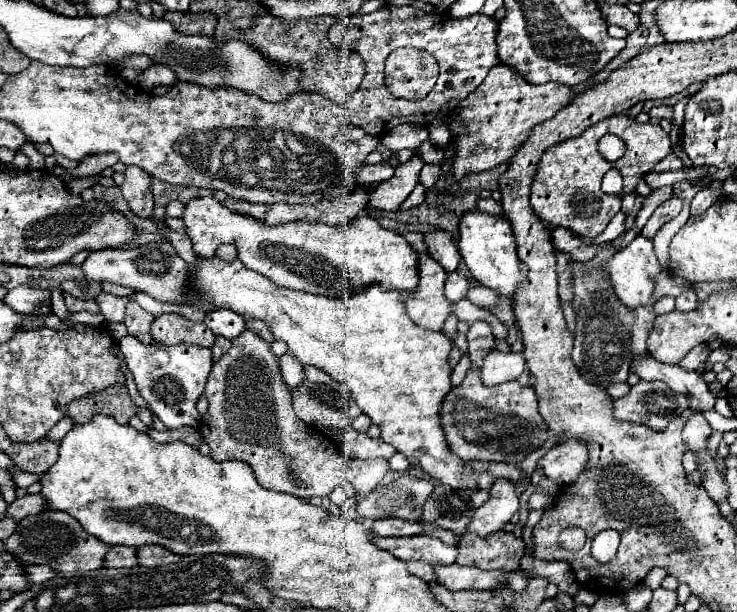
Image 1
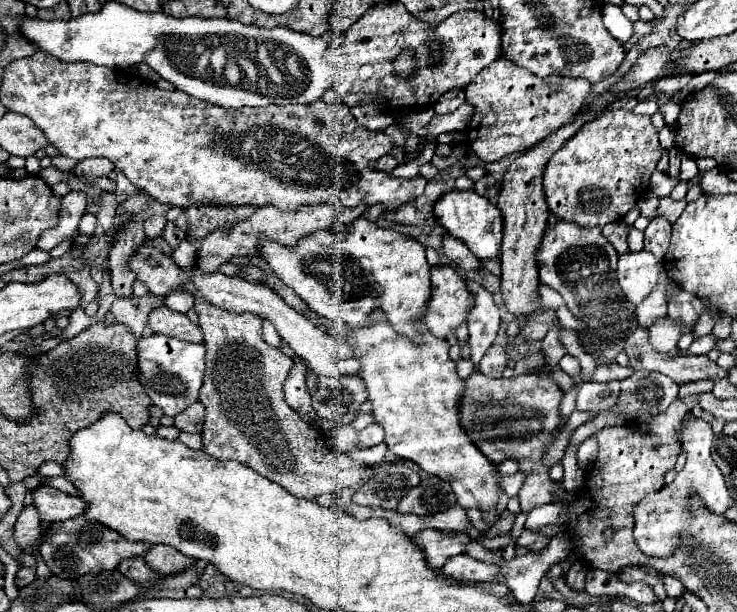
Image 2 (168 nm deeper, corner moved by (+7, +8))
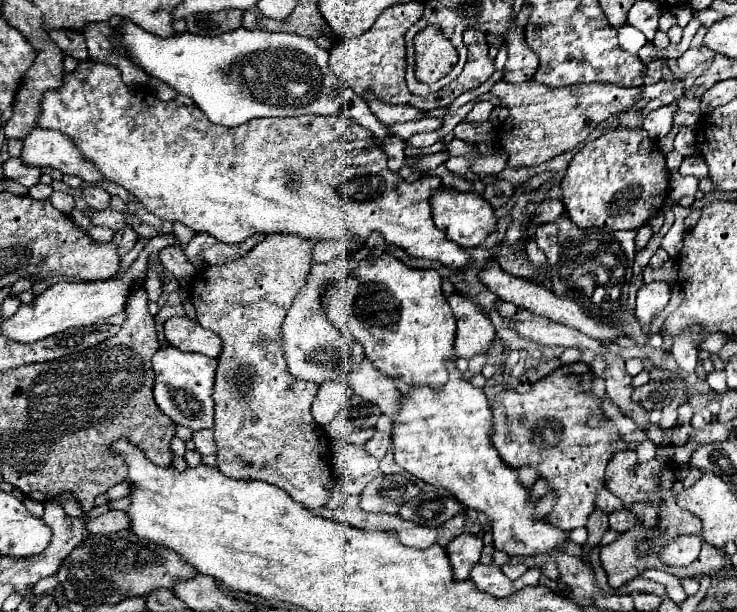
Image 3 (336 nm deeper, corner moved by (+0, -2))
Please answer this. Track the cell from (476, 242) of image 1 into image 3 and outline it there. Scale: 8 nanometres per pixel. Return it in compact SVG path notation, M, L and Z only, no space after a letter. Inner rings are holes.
M438 188L432 196L430 196L430 206L432 206L432 218L436 228L444 230L446 236L456 242L458 246L464 248L476 248L480 246L492 232L496 232L496 214L494 208L490 206L490 202L486 202L480 194L476 192L460 192L456 188L446 190L446 188Z

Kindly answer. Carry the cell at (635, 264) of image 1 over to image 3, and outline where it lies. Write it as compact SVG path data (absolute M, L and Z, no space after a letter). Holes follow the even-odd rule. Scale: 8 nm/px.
M648 282L648 284L642 284L642 288L636 294L634 312L636 312L644 332L650 328L652 320L668 304L668 300L670 300L670 286L666 282Z

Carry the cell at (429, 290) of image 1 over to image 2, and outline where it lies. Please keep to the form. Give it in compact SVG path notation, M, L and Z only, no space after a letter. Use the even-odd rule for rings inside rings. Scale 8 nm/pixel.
M451 266L431 268L431 286L433 298L429 300L429 310L423 322L435 336L447 340L449 334L455 334L455 330L467 322L471 290Z

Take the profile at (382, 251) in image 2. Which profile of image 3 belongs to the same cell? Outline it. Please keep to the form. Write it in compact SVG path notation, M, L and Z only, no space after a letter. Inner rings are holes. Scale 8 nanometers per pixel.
M384 252L380 256L376 256L376 260L372 258L366 258L362 260L352 276L344 282L344 284L328 284L328 288L324 288L324 314L328 316L328 320L332 324L336 324L336 328L340 328L344 334L352 334L362 346L364 346L364 352L366 352L366 358L372 360L372 364L386 376L390 378L400 378L404 380L406 384L432 384L432 388L440 388L446 380L448 380L448 372L446 372L446 360L454 360L454 352L452 352L452 346L454 346L454 334L456 334L456 318L442 294L442 288L440 288L440 274L436 270L420 270L420 268L408 268L404 262L400 262L394 254L390 252Z

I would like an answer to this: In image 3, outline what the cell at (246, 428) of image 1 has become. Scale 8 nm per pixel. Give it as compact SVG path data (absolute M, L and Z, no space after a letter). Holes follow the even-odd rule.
M292 234L264 236L264 240L240 260L232 264L220 264L220 268L200 270L190 288L192 304L196 308L198 322L220 336L222 352L216 368L214 382L214 440L218 446L216 460L218 470L228 478L262 480L286 490L296 502L308 510L320 510L332 496L332 462L330 440L324 430L312 420L310 406L316 396L318 384L308 380L296 380L286 368L282 356L282 320L292 306L294 296L304 286L312 268L314 240L300 240Z

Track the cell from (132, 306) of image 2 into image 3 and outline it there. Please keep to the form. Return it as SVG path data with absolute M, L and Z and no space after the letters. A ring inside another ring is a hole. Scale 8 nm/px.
M177 292L171 293L166 300L166 304L160 308L160 312L154 316L154 322L156 322L156 334L158 334L158 340L162 346L166 346L166 338L164 338L164 332L162 332L162 326L168 318L172 316L184 316L184 308L182 308L182 302L180 302L179 294Z

